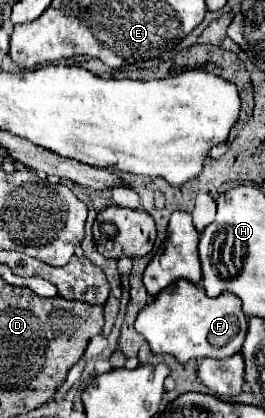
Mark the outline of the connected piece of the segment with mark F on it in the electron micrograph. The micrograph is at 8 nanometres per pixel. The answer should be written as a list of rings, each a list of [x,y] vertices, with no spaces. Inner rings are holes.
[[[178,280],[162,290],[152,304],[138,314],[136,330],[146,338],[154,354],[170,354],[180,364],[186,364],[192,358],[224,360],[238,354],[246,338],[248,320],[242,312],[240,298],[234,294],[208,298],[200,286],[188,280]]]

